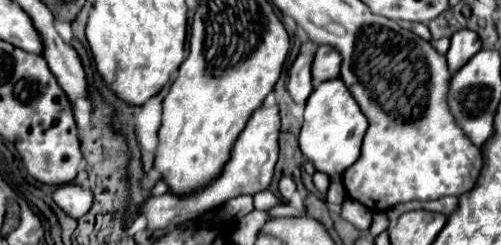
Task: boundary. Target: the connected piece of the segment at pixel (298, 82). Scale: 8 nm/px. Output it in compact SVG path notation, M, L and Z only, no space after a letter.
M300 53L292 67L290 67L290 81L288 81L288 93L292 95L292 99L296 103L306 103L306 99L310 97L312 93L312 59L314 59L314 53Z

